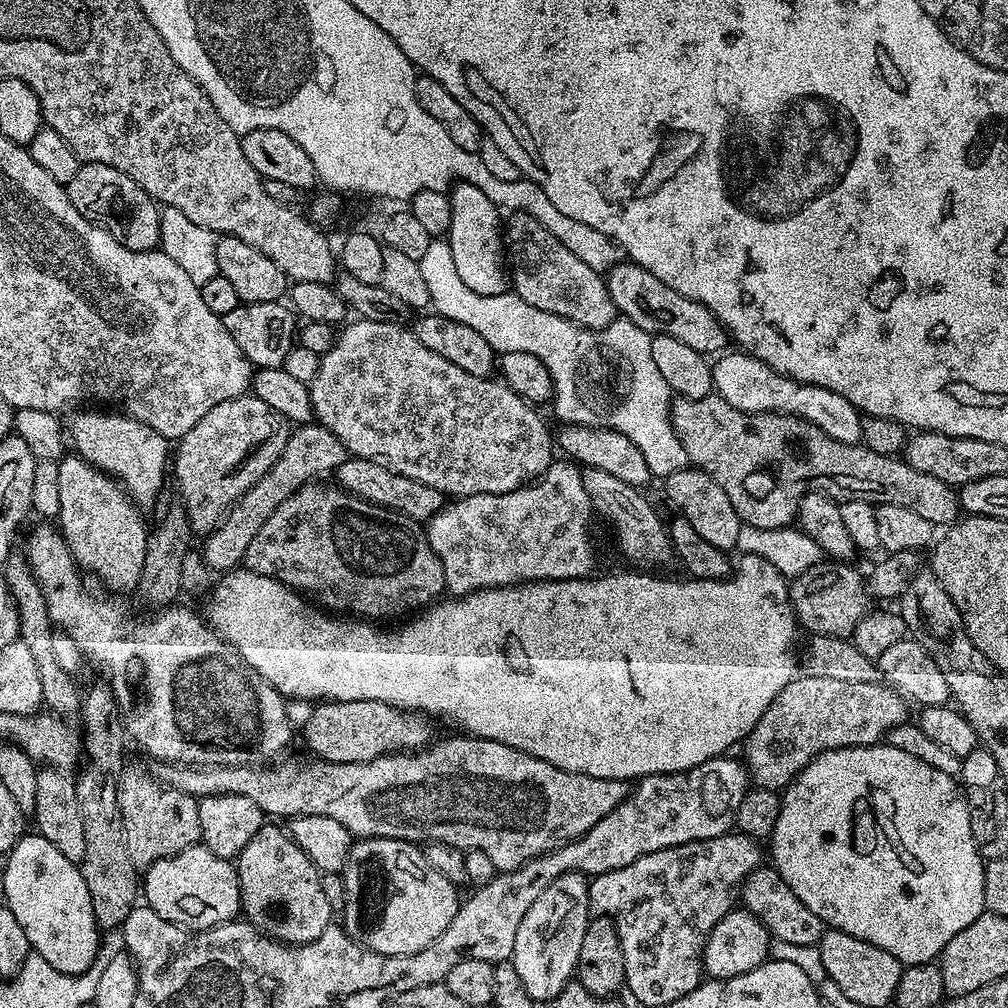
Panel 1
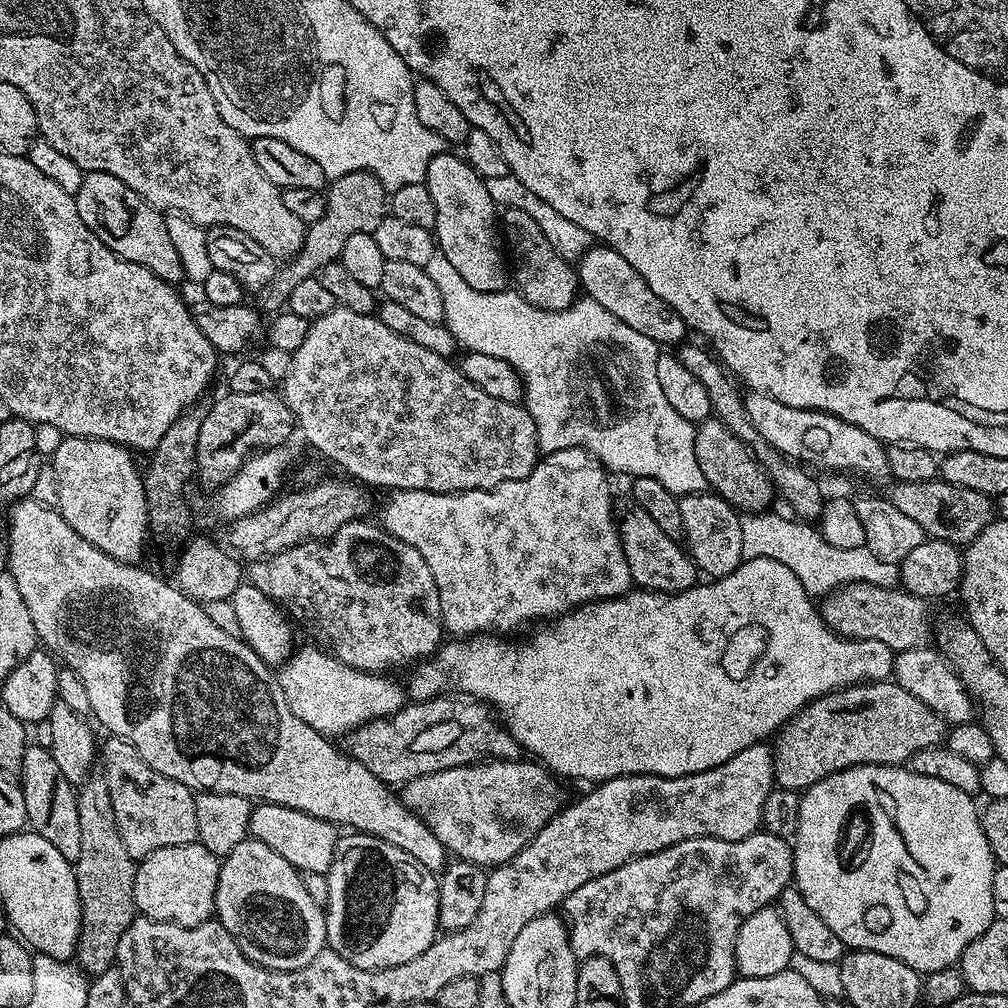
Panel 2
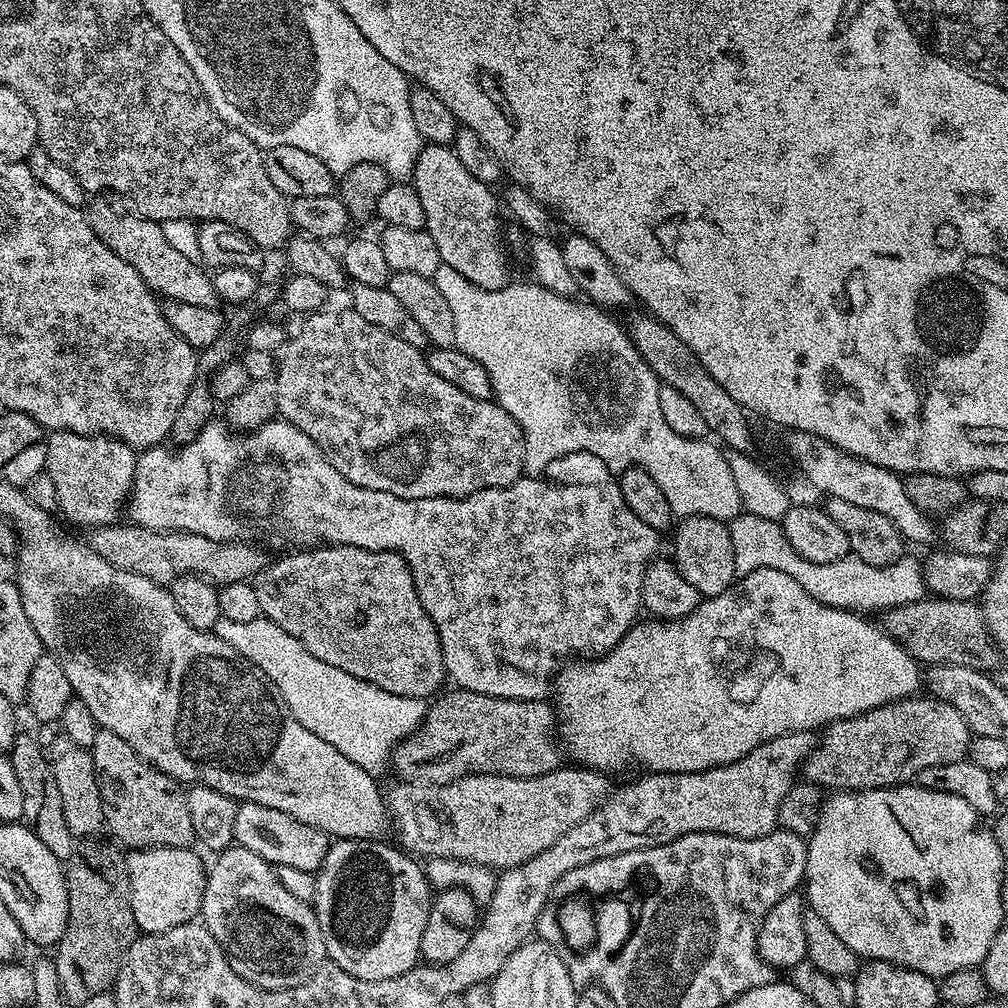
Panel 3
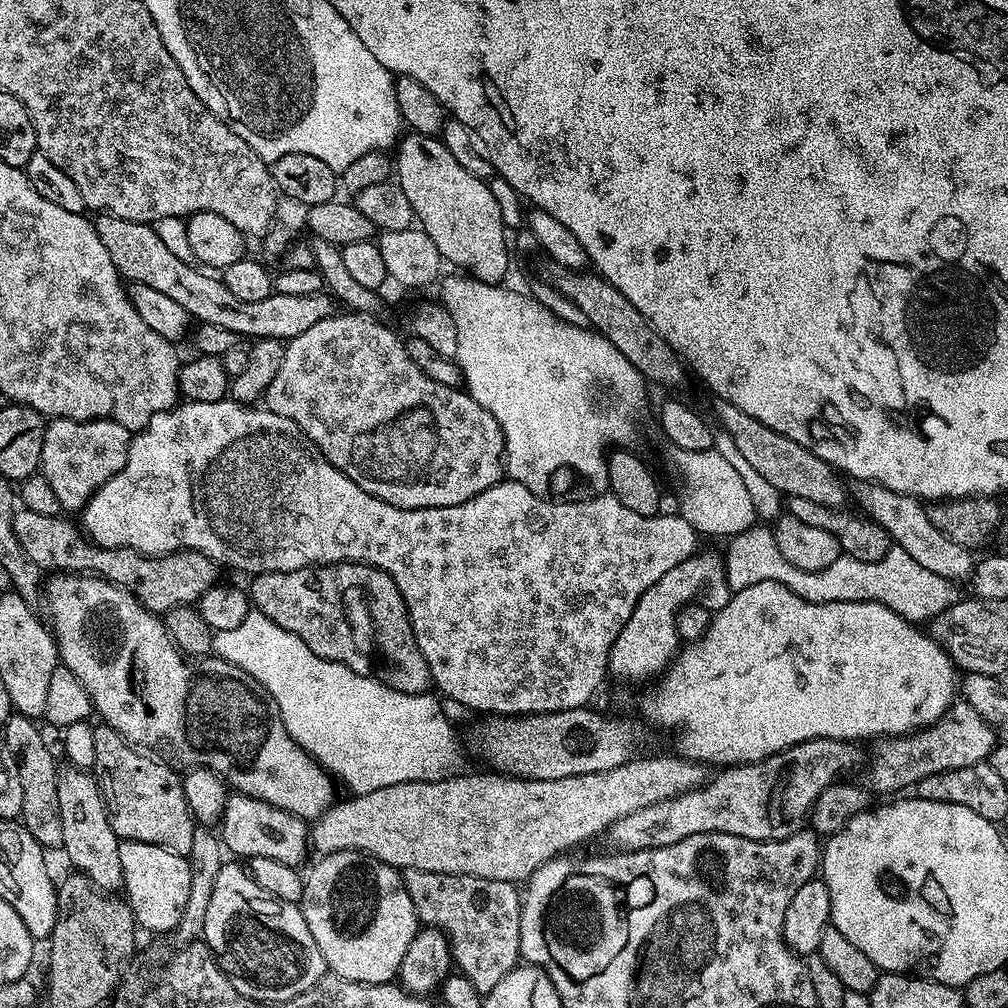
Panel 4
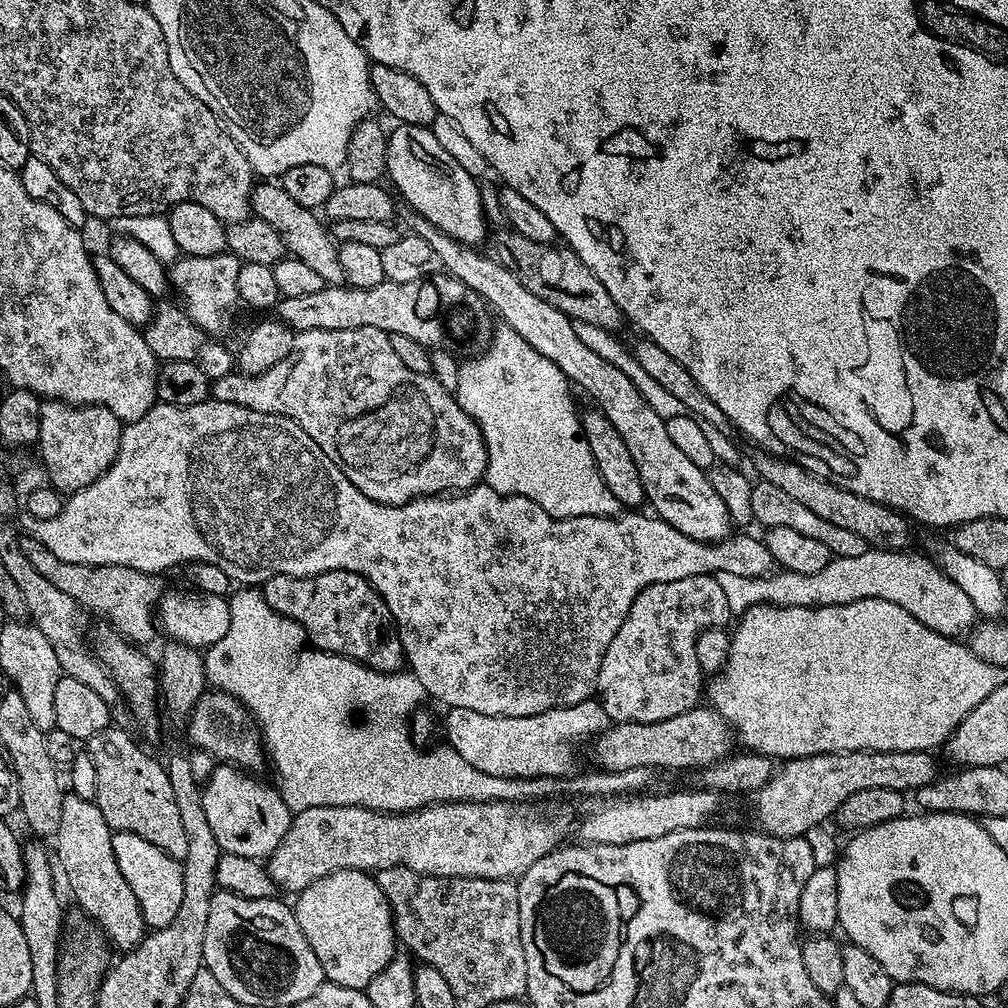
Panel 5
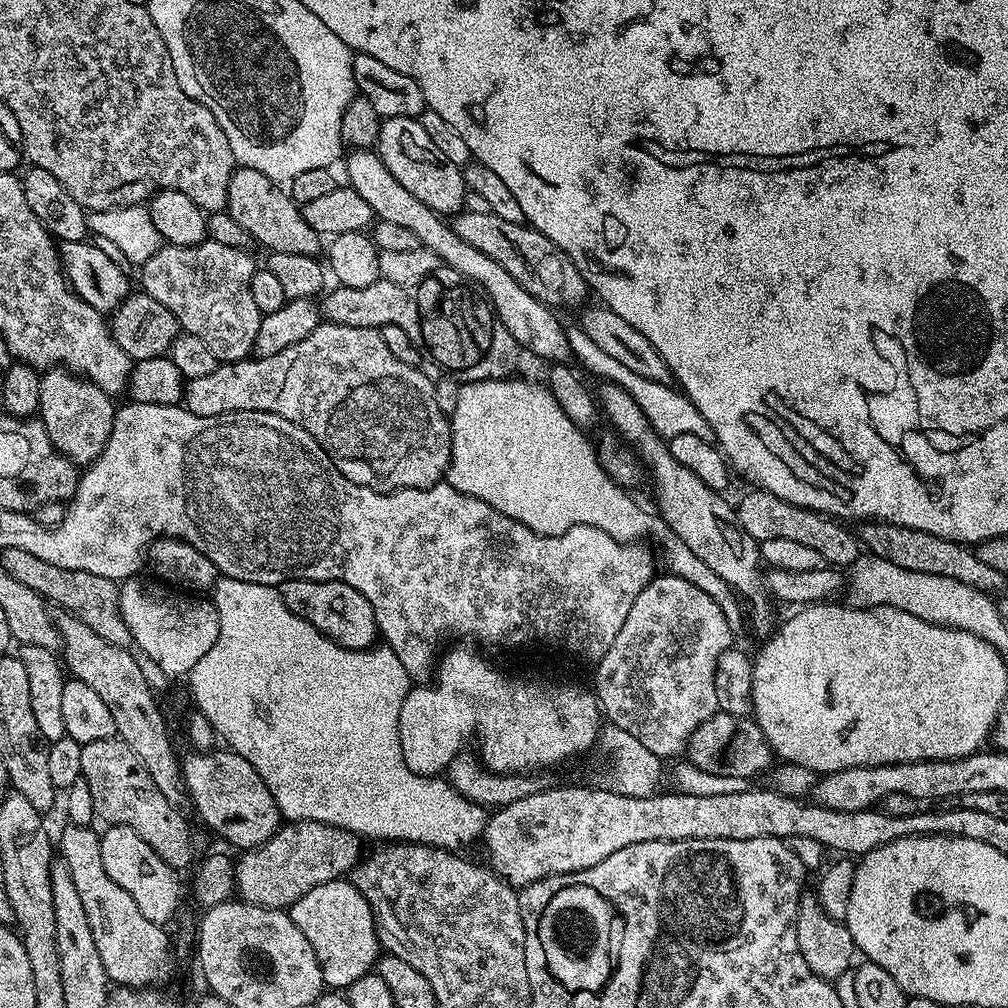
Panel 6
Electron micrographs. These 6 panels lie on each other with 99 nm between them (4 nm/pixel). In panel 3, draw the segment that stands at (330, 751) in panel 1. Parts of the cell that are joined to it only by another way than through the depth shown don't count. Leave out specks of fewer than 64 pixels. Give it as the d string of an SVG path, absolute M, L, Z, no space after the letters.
M445 691L439 698L433 699L420 727L392 749L390 768L400 775L397 777L403 783L449 784L463 776L478 774L513 776L529 780L542 774L550 774L555 768L561 767L562 748L558 743L558 716L547 699L511 700L494 698L490 694L451 691Z

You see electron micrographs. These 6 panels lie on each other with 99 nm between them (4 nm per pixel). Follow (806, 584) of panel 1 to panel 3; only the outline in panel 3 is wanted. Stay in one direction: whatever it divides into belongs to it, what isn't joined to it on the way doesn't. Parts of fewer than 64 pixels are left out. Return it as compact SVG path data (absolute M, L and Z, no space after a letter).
M925 598L883 613L882 627L921 665L953 664L991 673L1002 664L1000 649L988 632L979 603L971 600Z

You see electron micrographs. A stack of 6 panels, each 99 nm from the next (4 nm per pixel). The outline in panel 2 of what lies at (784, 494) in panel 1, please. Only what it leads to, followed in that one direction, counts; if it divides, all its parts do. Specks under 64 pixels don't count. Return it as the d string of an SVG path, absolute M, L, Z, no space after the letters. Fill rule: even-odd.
M709 418L699 421L694 438L694 454L705 475L707 487L741 513L762 512L773 503L772 479L760 467L751 448L728 430L721 420ZM939 478L928 481L896 482L892 486L893 488L886 492L888 501L894 506L898 506L898 510L902 510L902 514L914 518L914 522L918 522L918 526L922 526L925 537L934 540L945 540L957 546L967 546L994 519L993 497L974 490L966 490L962 486L954 486Z

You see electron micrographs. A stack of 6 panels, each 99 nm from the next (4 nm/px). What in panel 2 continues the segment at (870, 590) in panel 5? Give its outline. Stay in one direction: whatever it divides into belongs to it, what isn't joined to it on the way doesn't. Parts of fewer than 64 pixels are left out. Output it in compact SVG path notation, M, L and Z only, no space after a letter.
M772 510L741 515L740 521L744 559L774 558L774 562L782 562L782 566L788 567L798 582L802 582L809 597L823 598L843 584L873 584L891 588L897 583L897 565L882 562L882 558L878 558L867 546L854 550L830 546L830 542L823 540L811 523L780 518Z

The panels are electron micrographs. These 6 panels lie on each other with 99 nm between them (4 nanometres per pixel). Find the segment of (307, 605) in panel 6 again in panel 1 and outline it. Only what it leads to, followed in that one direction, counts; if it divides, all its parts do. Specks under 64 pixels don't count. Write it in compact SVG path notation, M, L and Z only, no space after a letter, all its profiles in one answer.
M309 482L301 485L296 492L291 493L289 497L285 498L274 512L266 518L265 524L254 534L254 538L250 539L250 544L246 548L242 561L243 567L249 568L251 572L257 572L282 582L287 588L292 588L295 592L299 592L301 596L315 602L329 613L344 614L347 613L344 611L349 608L352 611L349 613L353 617L363 618L368 622L388 622L391 616L405 615L404 617L407 617L409 615L409 613L407 614L408 608L416 608L415 610L423 609L425 606L431 605L445 591L442 562L434 554L425 529L417 521L410 519L406 514L395 512L392 508L383 508L380 504L372 504L369 500L364 500L360 496L353 496L351 492L337 486L335 483L318 483Z

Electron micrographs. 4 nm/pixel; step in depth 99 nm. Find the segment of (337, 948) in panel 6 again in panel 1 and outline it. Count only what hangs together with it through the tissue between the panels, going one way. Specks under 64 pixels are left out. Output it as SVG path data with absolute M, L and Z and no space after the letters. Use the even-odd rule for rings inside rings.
M381 836L357 839L352 851L348 853L342 875L346 886L342 927L357 944L378 954L414 954L430 946L430 942L434 942L434 938L438 938L438 934L450 926L454 914L461 906L461 901L456 900L457 885L442 878L442 874L438 874L438 870L426 862L423 851L415 843L406 840L391 840ZM372 860L376 860L380 880L388 891L377 924L376 912L371 908Z

